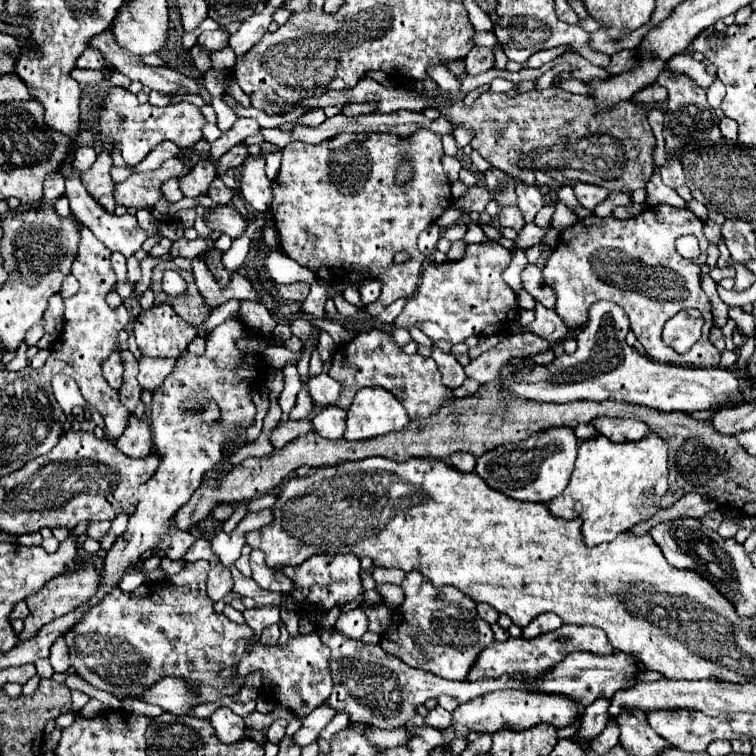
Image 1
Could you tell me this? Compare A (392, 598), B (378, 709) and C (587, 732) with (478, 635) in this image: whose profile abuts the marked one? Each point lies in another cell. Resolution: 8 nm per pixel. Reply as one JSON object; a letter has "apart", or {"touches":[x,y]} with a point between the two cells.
{"A":{"touches":[404,597]},"B":{"touches":[416,667]},"C":"apart"}

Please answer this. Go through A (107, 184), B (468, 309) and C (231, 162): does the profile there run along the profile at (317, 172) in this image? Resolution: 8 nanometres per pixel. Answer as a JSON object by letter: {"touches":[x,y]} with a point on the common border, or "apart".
{"A":"apart","B":{"touches":[419,278]},"C":"apart"}

